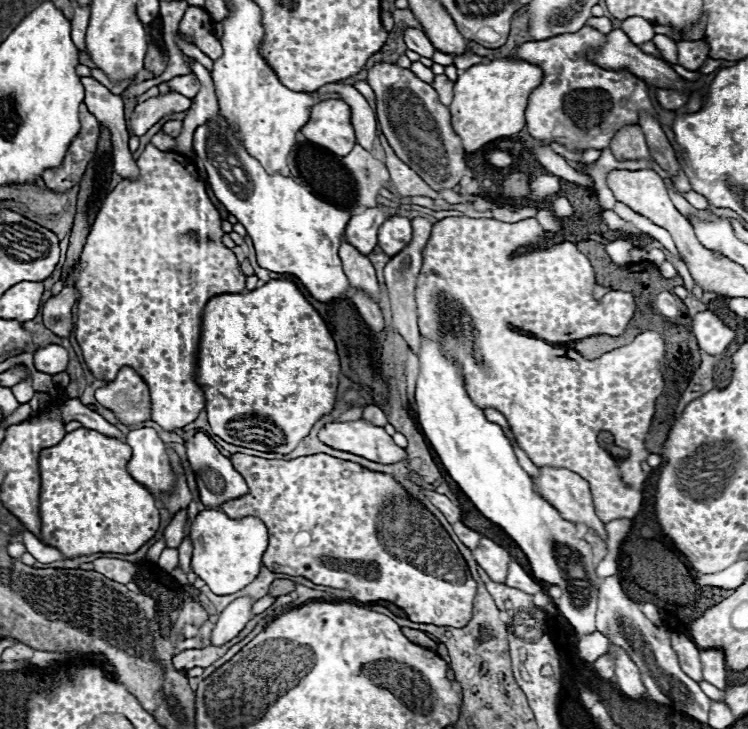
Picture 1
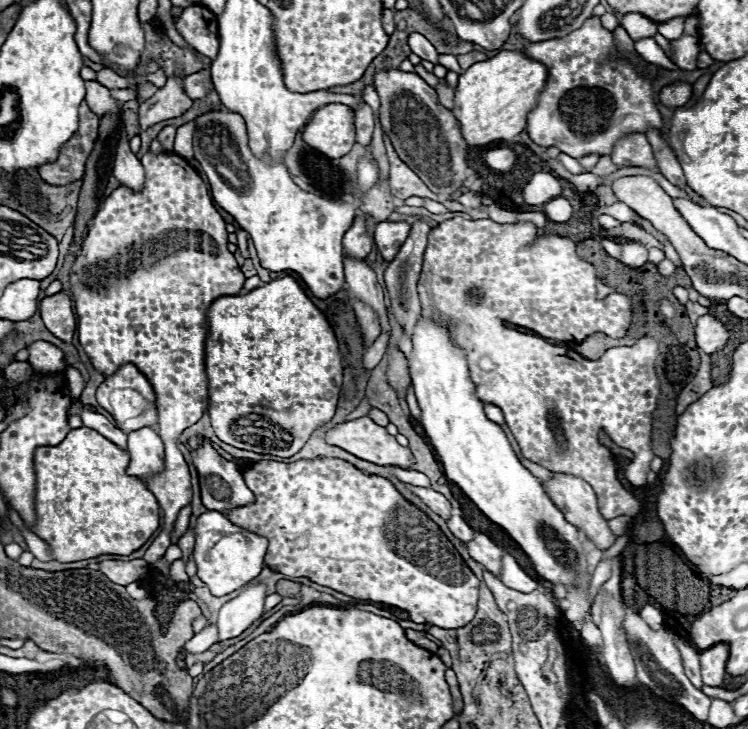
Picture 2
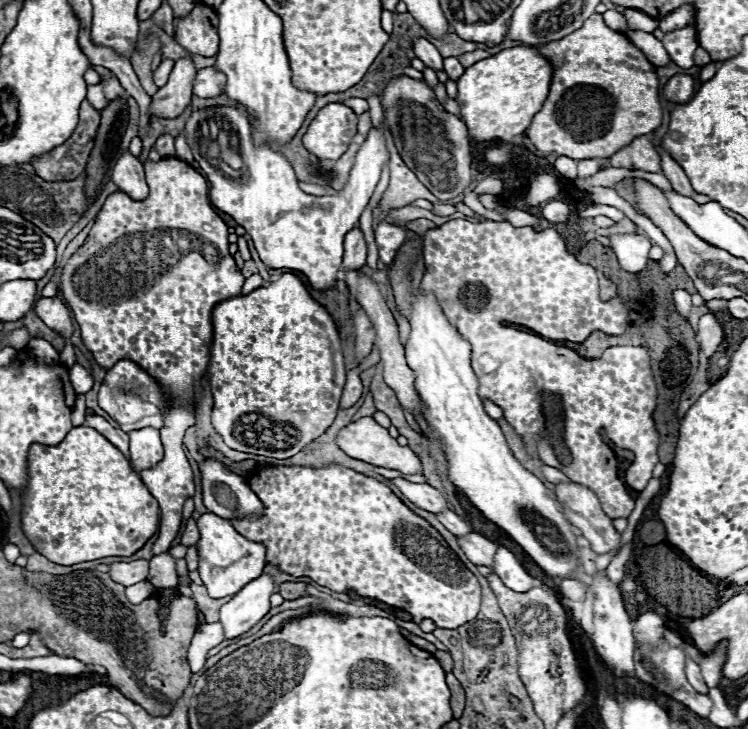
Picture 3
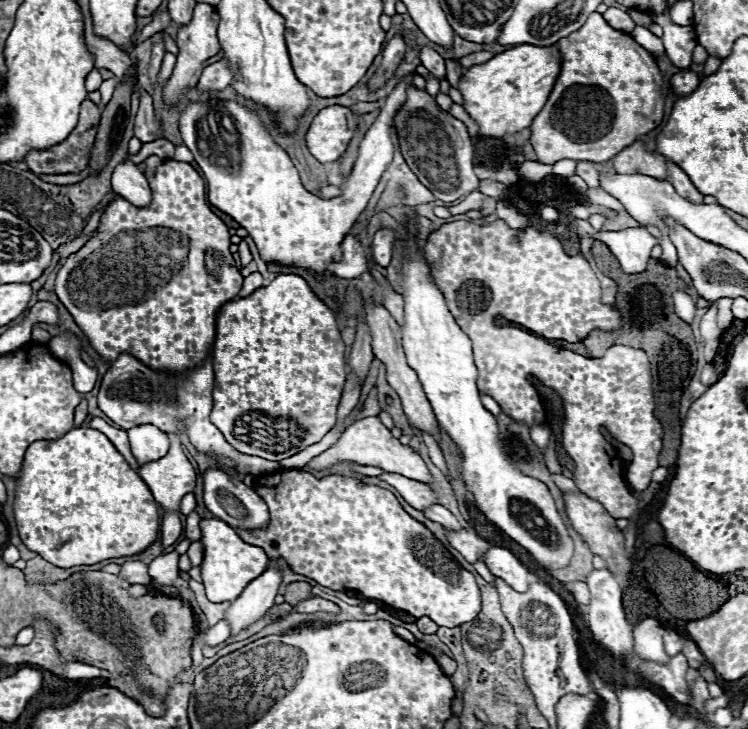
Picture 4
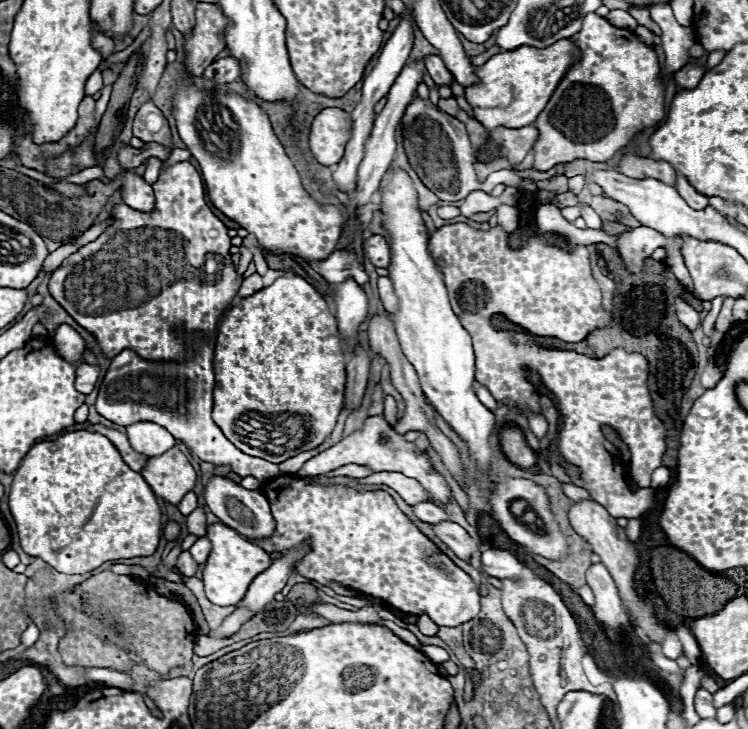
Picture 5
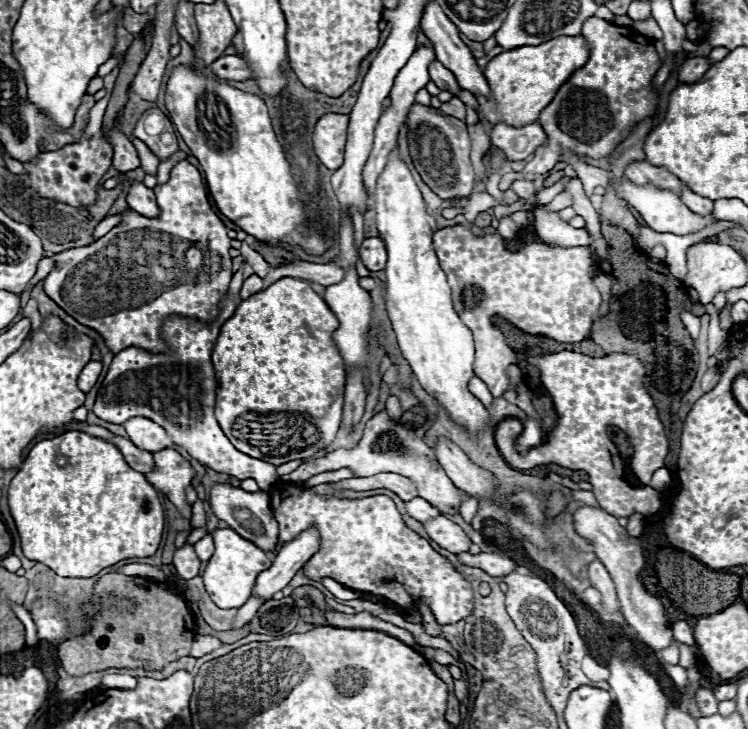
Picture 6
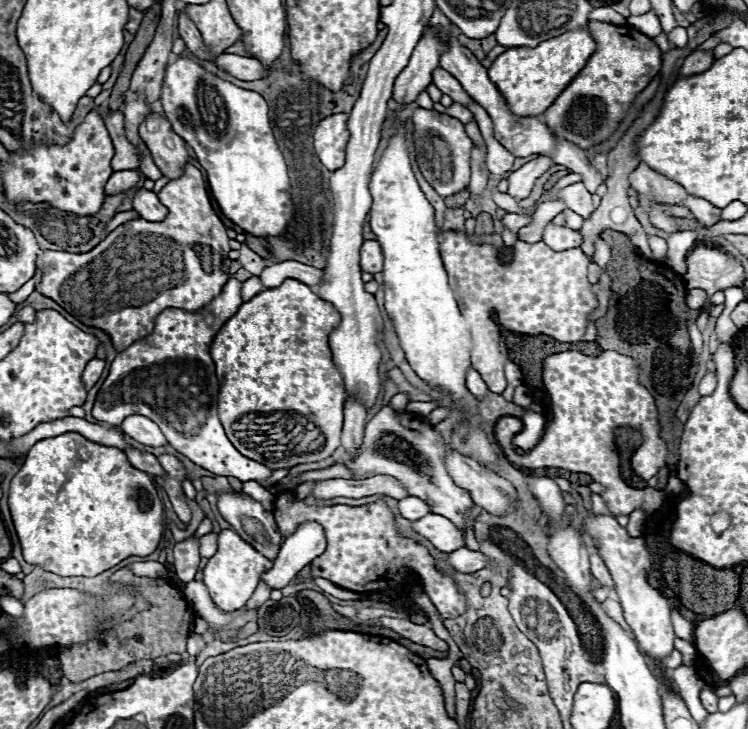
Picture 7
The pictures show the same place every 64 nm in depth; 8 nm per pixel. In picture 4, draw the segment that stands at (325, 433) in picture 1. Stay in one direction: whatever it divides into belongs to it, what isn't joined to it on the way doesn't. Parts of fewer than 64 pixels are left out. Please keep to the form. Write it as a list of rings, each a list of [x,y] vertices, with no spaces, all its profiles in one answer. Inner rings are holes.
[[[368,416],[368,418],[362,418],[362,420],[354,422],[352,426],[348,426],[344,430],[342,438],[332,448],[328,448],[320,456],[312,458],[308,462],[308,468],[304,468],[304,470],[308,470],[308,472],[326,470],[326,468],[332,468],[338,462],[356,462],[356,464],[364,464],[364,466],[376,466],[376,468],[382,468],[384,472],[410,476],[412,480],[418,480],[418,482],[424,482],[424,484],[434,482],[434,478],[432,478],[428,466],[424,464],[422,456],[416,450],[412,450],[410,446],[400,444],[400,440],[392,436],[392,432],[380,422],[378,416]]]

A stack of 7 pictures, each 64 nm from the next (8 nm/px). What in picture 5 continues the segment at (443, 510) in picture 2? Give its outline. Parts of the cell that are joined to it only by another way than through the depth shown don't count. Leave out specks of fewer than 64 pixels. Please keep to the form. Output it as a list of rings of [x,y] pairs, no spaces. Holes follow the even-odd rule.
[[[376,472],[376,474],[370,474],[362,480],[356,480],[360,486],[390,486],[392,490],[396,490],[404,500],[406,504],[418,504],[422,500],[428,500],[424,488],[414,480],[414,478],[406,478],[404,474],[396,474],[396,472]]]

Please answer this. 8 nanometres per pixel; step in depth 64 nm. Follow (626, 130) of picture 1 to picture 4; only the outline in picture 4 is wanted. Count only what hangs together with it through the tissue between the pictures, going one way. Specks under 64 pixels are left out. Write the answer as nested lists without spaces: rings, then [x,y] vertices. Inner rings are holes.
[[[634,142],[614,156],[614,170],[618,174],[644,174],[668,180],[666,158],[656,152],[646,152],[642,142]]]

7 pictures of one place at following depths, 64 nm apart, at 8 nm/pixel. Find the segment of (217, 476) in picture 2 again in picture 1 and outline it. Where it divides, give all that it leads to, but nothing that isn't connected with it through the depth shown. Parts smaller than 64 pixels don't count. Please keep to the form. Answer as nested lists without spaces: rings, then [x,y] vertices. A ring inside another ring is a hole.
[[[196,432],[194,438],[190,442],[186,442],[186,450],[188,450],[188,462],[190,462],[192,470],[196,472],[200,500],[204,506],[220,508],[224,502],[230,502],[232,498],[242,498],[244,494],[248,494],[248,486],[244,482],[244,478],[236,472],[232,462],[218,452],[214,442],[204,432]]]

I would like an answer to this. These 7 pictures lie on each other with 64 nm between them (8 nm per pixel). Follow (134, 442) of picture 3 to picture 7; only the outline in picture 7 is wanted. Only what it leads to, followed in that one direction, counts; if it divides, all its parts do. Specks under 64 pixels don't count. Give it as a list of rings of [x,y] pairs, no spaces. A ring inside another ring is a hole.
[[[132,414],[124,418],[120,428],[124,430],[124,434],[128,434],[130,438],[134,438],[136,442],[144,446],[164,446],[166,444],[166,438],[160,432],[160,428],[150,418],[144,418],[140,414]]]

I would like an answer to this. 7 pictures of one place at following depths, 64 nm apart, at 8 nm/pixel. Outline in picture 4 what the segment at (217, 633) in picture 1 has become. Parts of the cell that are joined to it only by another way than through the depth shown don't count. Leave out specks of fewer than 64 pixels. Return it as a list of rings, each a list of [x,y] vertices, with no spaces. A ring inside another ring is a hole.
[[[268,568],[258,578],[254,578],[246,590],[230,604],[226,610],[226,620],[232,626],[232,634],[238,634],[274,606],[274,596],[282,584],[282,570]]]

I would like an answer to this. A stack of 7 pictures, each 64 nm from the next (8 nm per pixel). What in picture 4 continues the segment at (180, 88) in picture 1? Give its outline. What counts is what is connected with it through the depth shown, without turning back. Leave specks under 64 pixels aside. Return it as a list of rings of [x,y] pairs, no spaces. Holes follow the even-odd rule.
[[[220,60],[202,70],[198,90],[224,90],[226,86],[230,86],[230,82],[232,82],[232,68],[228,66],[228,62]]]

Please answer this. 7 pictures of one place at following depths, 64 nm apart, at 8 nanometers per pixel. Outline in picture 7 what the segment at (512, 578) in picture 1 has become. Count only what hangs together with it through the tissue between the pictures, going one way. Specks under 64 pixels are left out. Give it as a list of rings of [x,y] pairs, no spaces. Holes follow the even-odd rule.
[[[466,546],[460,548],[460,550],[454,550],[448,554],[446,562],[450,564],[450,568],[454,572],[462,572],[462,574],[472,574],[476,570],[482,570],[486,568],[486,564],[490,560],[486,560],[486,556],[482,552],[474,552],[474,550],[468,550]]]

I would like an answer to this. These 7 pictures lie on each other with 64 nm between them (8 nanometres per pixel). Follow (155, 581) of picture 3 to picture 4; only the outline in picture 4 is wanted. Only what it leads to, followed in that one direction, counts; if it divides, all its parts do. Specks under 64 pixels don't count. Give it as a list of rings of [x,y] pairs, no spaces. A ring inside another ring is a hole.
[[[174,550],[170,554],[158,556],[148,566],[150,568],[148,574],[150,574],[150,578],[152,578],[152,582],[156,586],[170,586],[170,584],[174,584],[174,578],[180,574],[180,570],[178,570],[178,558],[180,558],[180,554]]]

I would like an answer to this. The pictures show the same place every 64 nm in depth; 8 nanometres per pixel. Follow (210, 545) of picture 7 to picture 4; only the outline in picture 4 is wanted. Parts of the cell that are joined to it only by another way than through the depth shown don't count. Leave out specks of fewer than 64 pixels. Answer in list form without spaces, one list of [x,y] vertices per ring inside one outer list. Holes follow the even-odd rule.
[[[200,540],[198,542],[192,542],[186,554],[192,560],[192,566],[200,566],[202,564],[202,558],[204,558],[204,544]]]

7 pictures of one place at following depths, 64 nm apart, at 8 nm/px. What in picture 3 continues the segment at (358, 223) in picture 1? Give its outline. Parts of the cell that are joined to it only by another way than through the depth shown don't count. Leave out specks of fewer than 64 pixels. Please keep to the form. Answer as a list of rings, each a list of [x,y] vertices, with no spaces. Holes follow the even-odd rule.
[[[354,228],[344,236],[344,262],[340,270],[342,272],[360,270],[364,264],[366,264],[366,242],[360,228]]]

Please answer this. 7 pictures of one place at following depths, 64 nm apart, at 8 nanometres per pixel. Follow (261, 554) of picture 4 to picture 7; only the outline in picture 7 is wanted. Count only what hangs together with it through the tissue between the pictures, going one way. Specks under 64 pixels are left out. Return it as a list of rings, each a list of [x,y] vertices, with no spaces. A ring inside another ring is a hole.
[[[222,530],[218,534],[218,552],[204,566],[204,584],[208,586],[208,592],[216,606],[224,612],[232,612],[246,606],[260,582],[260,574],[264,574],[264,570],[270,568],[272,562],[264,558],[260,552],[256,552],[248,542],[244,542],[234,530]]]

